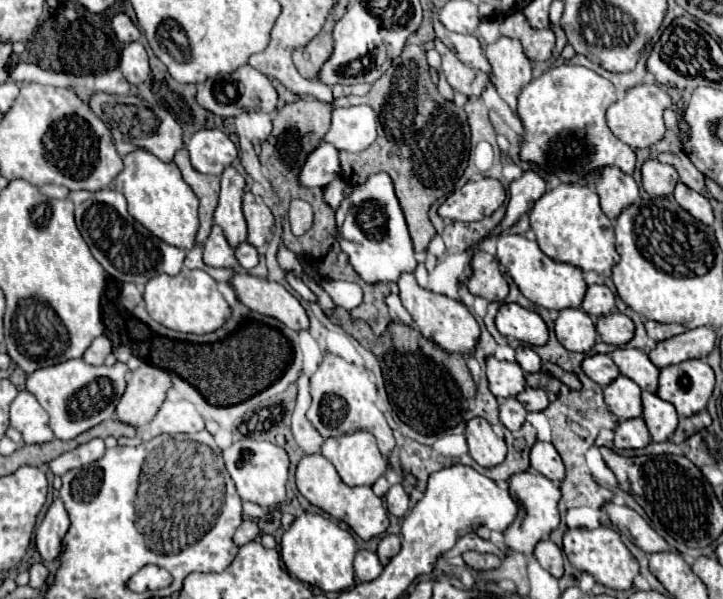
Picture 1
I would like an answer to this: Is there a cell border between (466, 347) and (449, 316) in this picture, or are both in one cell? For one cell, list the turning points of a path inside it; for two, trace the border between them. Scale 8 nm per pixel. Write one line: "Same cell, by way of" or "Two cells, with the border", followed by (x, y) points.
Same cell, by way of (455, 332)

